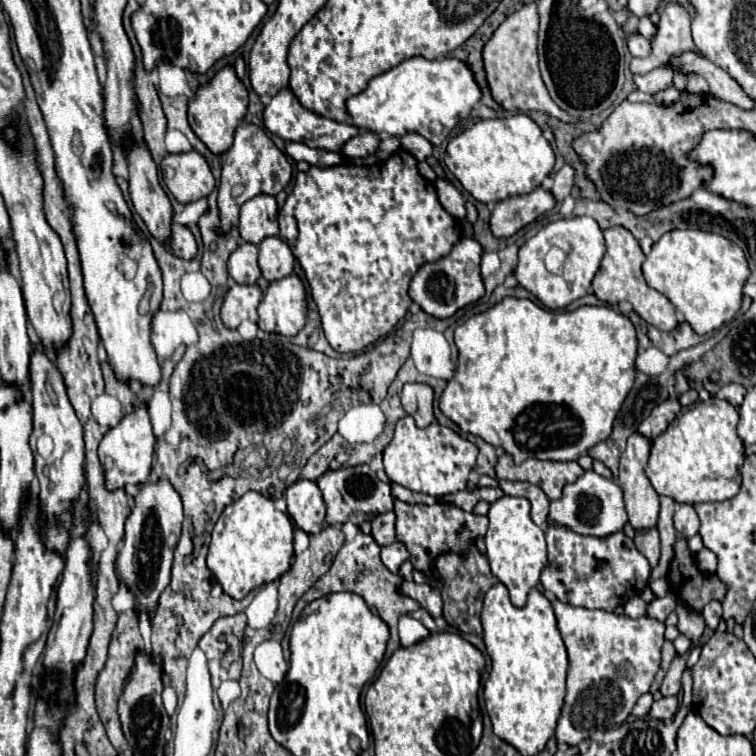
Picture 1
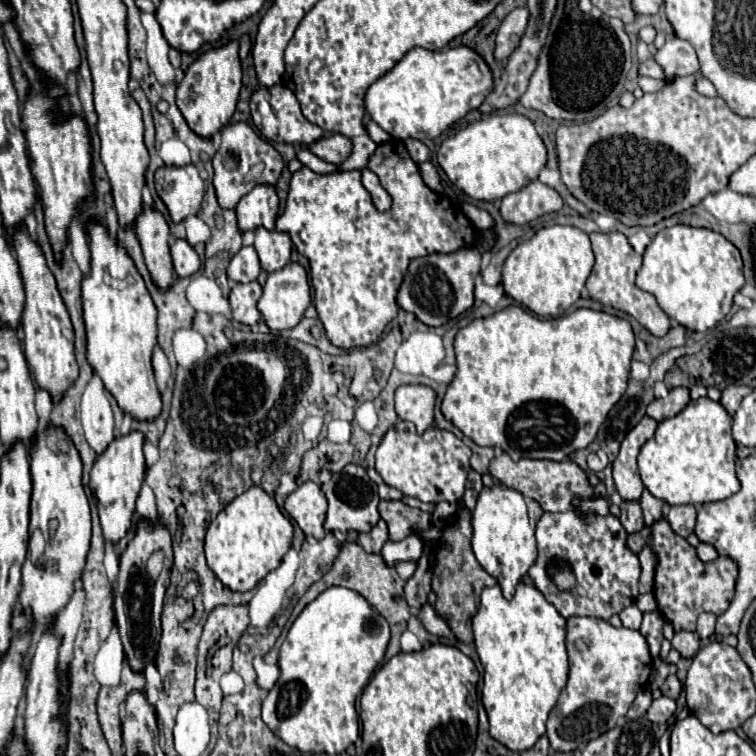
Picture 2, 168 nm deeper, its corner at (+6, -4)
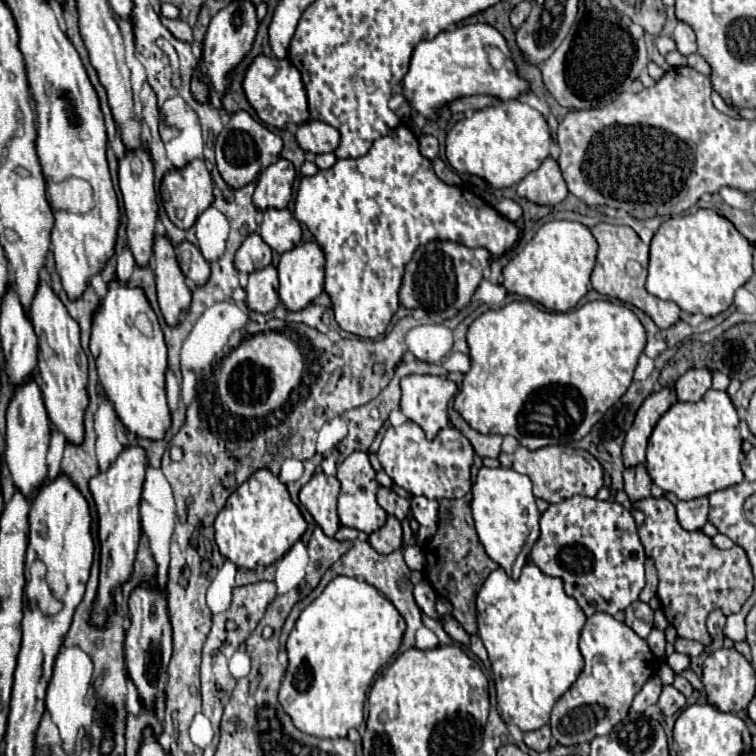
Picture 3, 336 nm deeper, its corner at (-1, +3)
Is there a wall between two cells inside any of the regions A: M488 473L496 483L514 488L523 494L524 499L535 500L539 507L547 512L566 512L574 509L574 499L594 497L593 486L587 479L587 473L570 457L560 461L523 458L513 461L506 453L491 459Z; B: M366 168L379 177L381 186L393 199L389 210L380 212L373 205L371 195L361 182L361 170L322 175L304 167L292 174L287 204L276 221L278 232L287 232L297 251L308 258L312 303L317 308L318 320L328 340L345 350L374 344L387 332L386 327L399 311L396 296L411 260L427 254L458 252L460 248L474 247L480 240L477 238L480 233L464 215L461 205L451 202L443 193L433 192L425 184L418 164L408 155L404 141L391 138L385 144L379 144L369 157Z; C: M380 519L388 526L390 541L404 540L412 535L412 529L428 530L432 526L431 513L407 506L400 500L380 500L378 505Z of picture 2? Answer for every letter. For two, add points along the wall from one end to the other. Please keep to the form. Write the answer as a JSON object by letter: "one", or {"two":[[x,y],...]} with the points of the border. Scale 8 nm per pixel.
{"A":"one","B":"one","C":"one"}

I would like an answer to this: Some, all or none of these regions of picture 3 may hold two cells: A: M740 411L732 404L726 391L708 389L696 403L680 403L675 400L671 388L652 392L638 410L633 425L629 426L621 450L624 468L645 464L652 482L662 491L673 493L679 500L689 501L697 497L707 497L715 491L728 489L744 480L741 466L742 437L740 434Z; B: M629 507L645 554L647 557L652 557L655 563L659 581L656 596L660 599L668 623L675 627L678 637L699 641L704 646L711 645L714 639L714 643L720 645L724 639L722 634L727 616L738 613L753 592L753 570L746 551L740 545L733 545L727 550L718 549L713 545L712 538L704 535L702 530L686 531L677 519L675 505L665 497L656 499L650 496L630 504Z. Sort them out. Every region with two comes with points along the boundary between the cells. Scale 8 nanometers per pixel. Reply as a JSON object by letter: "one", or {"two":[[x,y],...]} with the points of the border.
{"A":{"two":[[676,401],[653,426],[646,444],[645,463]]},"B":{"two":[[727,615],[719,608],[715,608],[707,616],[705,620],[706,630],[712,639]]}}

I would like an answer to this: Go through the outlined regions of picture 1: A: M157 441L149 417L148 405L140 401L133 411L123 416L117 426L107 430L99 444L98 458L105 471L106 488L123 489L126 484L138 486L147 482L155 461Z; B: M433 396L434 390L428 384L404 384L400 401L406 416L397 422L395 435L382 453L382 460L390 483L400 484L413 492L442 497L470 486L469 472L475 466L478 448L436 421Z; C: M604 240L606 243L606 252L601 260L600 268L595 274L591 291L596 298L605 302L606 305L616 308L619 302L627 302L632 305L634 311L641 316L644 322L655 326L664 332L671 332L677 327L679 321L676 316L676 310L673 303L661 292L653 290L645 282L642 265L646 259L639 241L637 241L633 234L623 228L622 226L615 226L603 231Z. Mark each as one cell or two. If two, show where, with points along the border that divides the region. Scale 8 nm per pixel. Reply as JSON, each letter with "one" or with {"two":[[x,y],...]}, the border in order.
{"A":"one","B":{"two":[[406,415],[410,415],[419,427],[424,427],[435,421]]},"C":"one"}

